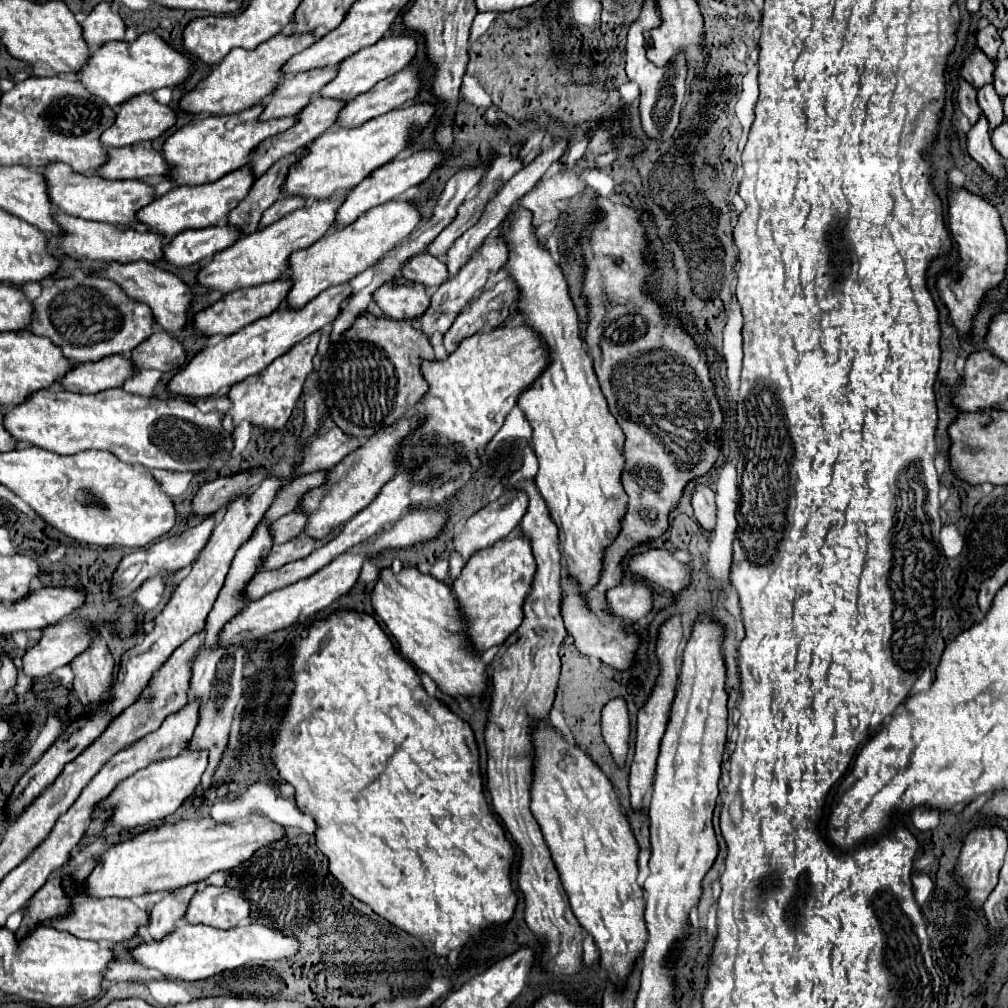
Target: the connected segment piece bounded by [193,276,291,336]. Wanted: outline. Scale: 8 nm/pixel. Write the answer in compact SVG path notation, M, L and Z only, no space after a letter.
M283 276L275 282L267 282L263 286L253 286L253 288L247 288L247 290L235 290L235 294L227 294L225 300L221 302L215 302L213 306L201 310L199 314L195 314L193 318L193 328L203 332L205 336L215 336L215 334L225 334L225 336L231 336L235 334L237 330L241 330L243 326L249 326L251 322L259 320L259 318L265 318L267 314L275 312L287 298L291 290L291 278L289 276Z

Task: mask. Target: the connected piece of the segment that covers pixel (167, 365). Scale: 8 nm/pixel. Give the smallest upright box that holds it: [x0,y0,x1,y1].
[131,330,187,372]

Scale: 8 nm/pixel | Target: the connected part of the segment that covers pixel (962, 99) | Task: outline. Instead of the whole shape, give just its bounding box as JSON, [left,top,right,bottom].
[959,78,981,126]

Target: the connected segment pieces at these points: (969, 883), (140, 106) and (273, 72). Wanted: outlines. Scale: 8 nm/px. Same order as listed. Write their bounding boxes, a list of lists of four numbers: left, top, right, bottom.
[[955,826,1007,908],[101,94,175,148],[181,32,319,116]]

